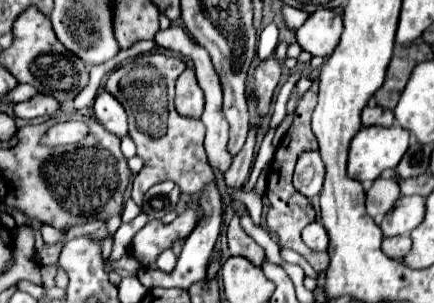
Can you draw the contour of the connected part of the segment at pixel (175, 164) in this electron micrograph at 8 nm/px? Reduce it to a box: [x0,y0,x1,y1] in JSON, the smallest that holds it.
[107,54,215,206]

